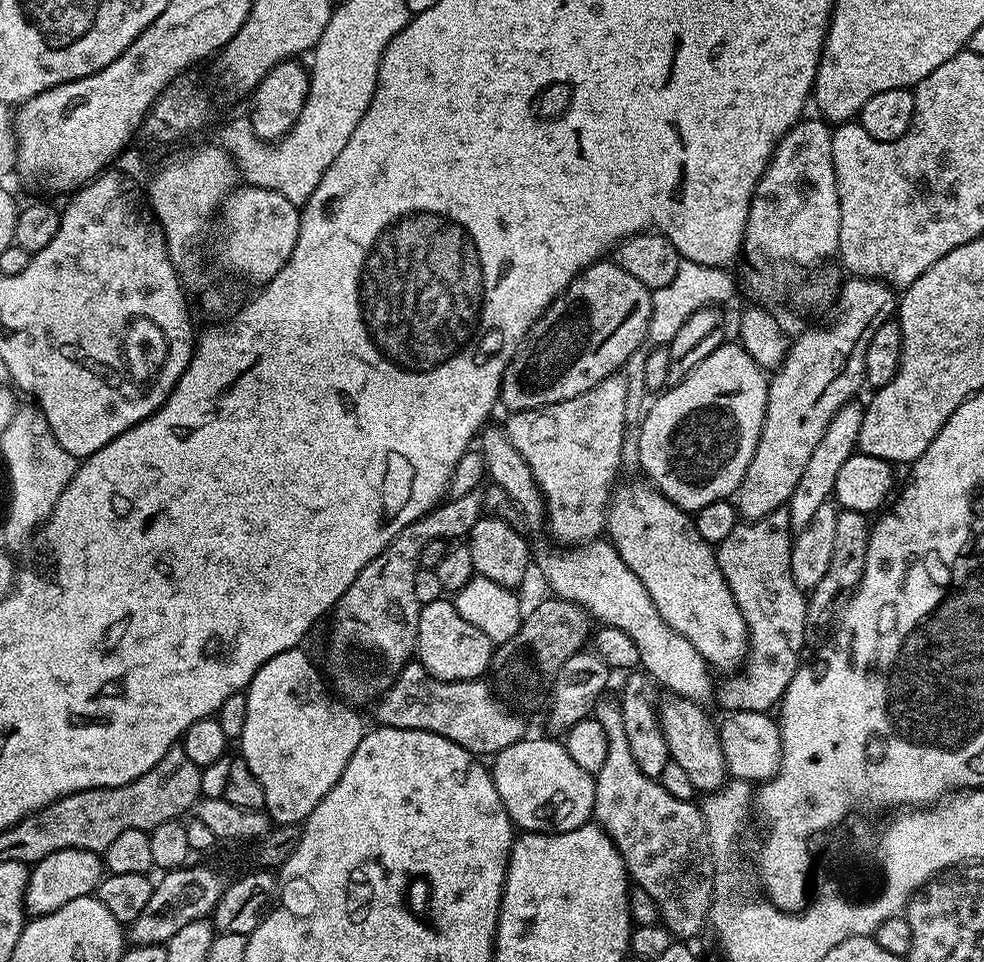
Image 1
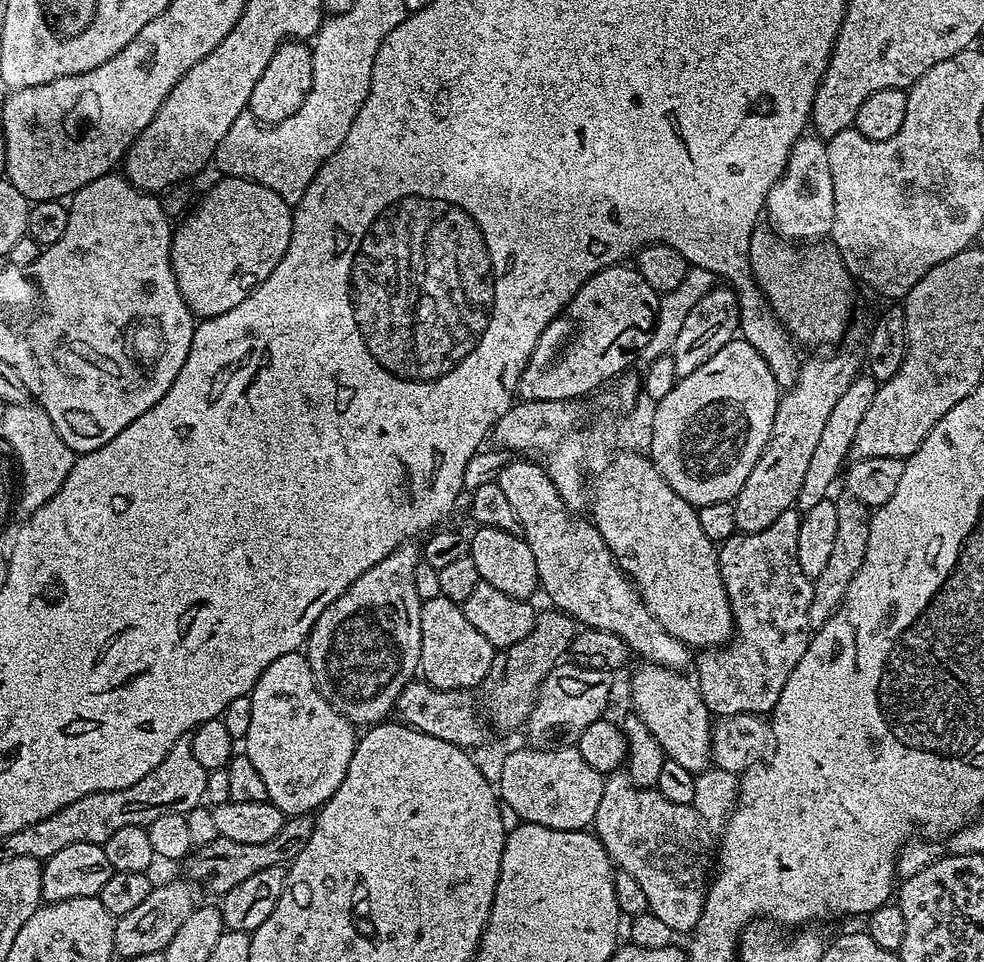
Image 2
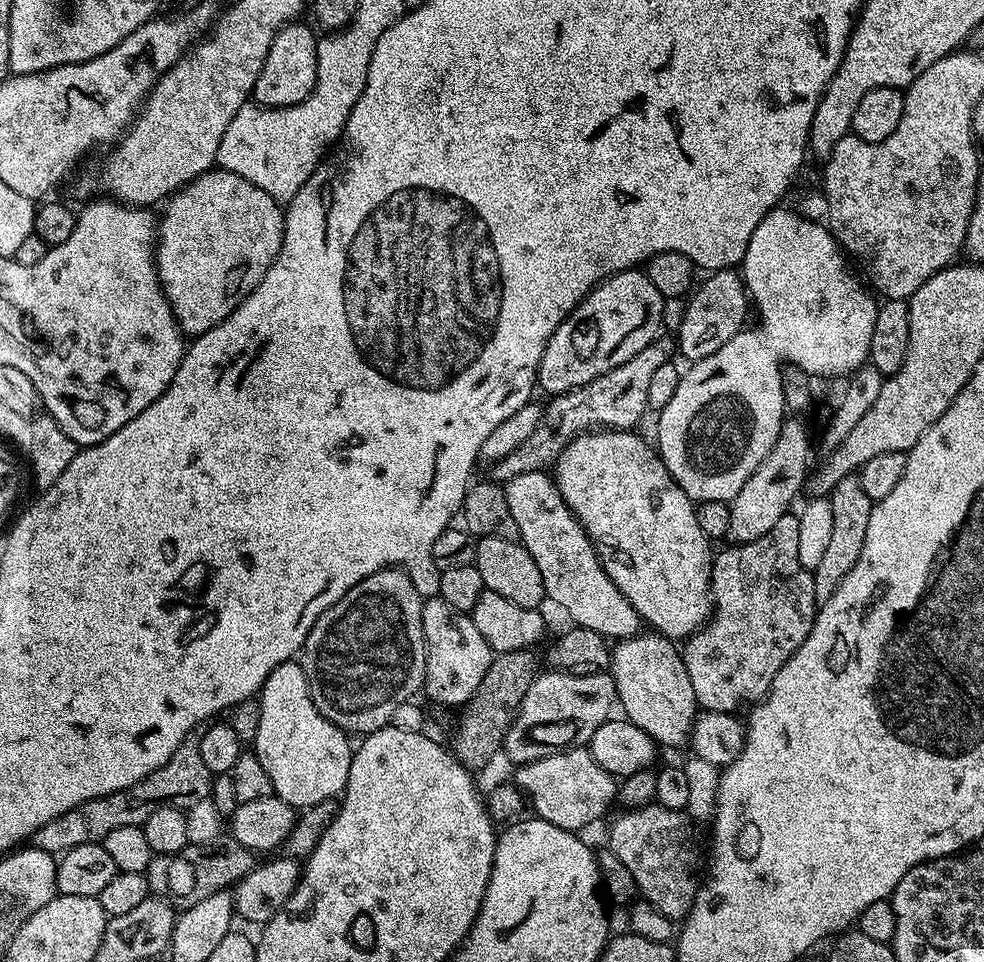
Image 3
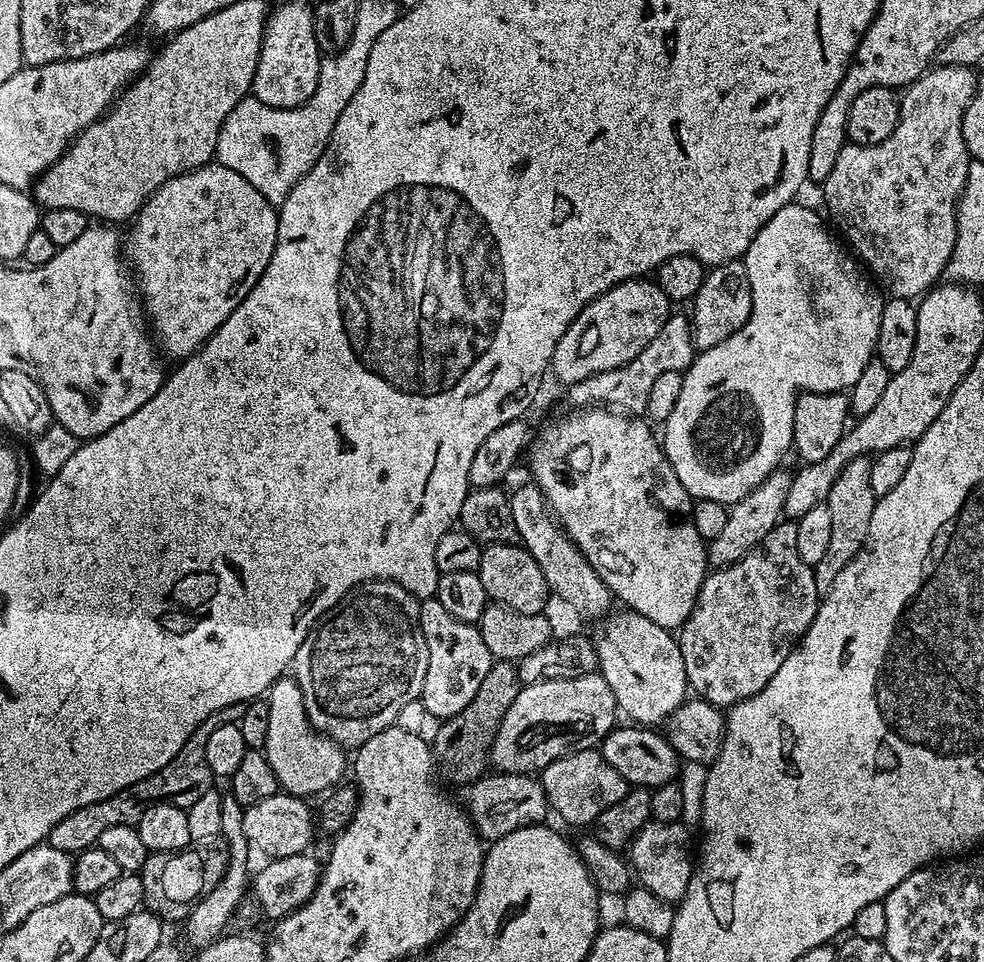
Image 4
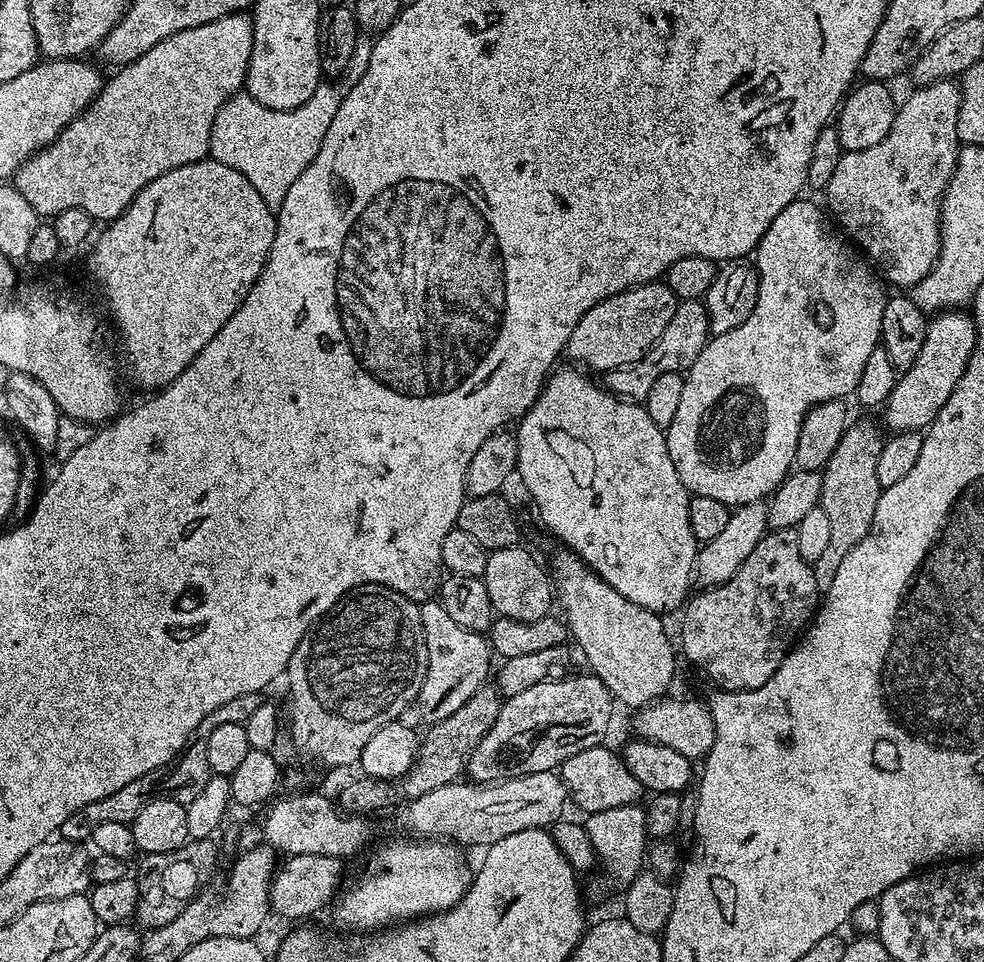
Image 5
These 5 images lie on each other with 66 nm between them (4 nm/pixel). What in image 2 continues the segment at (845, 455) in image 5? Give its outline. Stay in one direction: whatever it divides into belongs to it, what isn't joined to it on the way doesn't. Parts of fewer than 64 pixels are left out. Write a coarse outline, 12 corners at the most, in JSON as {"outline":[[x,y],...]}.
{"outline":[[835,497],[838,530],[814,577],[809,629],[836,613],[862,570],[872,512]]}

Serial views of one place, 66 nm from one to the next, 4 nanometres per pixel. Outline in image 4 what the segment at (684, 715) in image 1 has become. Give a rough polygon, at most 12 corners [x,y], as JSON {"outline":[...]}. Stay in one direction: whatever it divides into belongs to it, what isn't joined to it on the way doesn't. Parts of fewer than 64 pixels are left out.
{"outline":[[619,611],[594,635],[617,709],[663,725],[690,692],[680,641]]}

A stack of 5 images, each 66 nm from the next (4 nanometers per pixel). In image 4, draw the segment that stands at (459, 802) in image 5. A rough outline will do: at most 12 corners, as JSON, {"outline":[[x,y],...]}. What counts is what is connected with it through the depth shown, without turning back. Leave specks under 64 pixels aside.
{"outline":[[485,774],[462,807],[488,842],[550,812],[532,774]]}

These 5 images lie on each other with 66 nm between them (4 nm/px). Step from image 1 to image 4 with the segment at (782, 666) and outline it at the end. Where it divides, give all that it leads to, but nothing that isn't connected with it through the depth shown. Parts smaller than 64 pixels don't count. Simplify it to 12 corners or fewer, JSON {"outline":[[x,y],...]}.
{"outline":[[784,518],[709,571],[678,629],[688,687],[758,694],[822,594]]}

